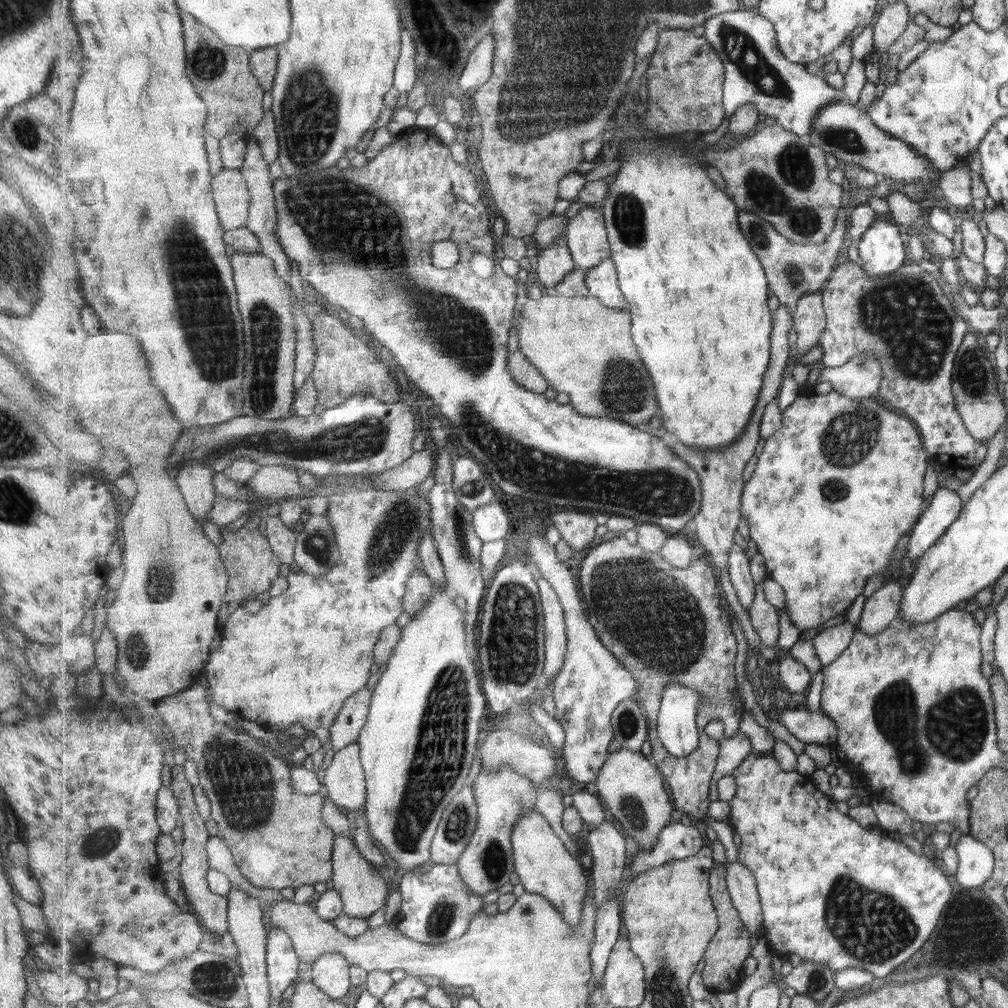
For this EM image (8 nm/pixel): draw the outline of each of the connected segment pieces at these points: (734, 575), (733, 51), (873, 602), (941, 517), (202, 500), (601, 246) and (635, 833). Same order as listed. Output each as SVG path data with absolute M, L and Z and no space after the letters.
M733 544L729 550L729 568L726 570L737 599L747 611L750 611L756 599L755 582L751 577L749 558L737 544Z
M738 10L718 14L717 16L708 18L704 22L705 32L704 37L709 39L717 54L724 61L726 68L725 82L724 82L724 107L725 112L729 118L739 110L744 104L754 104L761 114L773 117L777 123L785 127L789 132L795 134L811 134L811 125L819 111L827 106L829 103L839 101L853 104L858 103L858 94L861 87L866 83L865 75L863 73L863 62L855 59L850 60L848 72L844 76L843 89L833 88L829 86L823 79L821 73L810 74L804 64L796 63L789 60L780 49L774 24L767 20L760 13L753 13L749 10Z
M887 579L880 588L864 600L855 628L867 635L885 631L893 620L896 620L901 600L901 588Z
M938 487L933 493L928 502L928 506L922 509L922 513L913 526L912 533L909 534L907 545L905 546L905 554L907 558L915 560L916 564L918 558L943 534L943 531L957 518L961 510L962 502L957 497L955 491L951 491L946 487Z
M185 461L175 480L195 518L206 520L216 501L215 471L199 461Z
M587 207L581 210L568 222L565 234L577 268L588 270L612 258L608 227L598 209Z
M621 748L612 752L596 779L598 794L620 830L635 840L639 850L649 852L659 842L660 832L671 822L673 801L665 790L664 775L650 757Z

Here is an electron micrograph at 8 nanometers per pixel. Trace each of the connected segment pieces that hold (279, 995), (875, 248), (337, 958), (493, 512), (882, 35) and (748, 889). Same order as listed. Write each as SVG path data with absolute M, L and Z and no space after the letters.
M271 926L268 933L268 977L273 1003L283 1002L283 992L299 976L299 958L292 938L281 927Z
M881 218L873 219L856 243L858 263L869 278L881 278L898 270L905 260L905 246L897 228Z
M341 953L322 954L313 964L310 977L332 999L342 1001L349 994L352 983L350 962Z
M491 503L473 511L473 528L483 542L493 542L509 534L511 520L501 506Z
M901 1L883 4L872 30L875 52L887 52L889 45L897 40L907 24L908 10Z
M742 862L727 863L726 881L733 905L740 912L744 925L757 937L764 926L764 908L760 900L757 879L753 871Z

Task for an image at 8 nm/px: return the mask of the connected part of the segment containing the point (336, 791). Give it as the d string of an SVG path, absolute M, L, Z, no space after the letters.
M350 744L334 752L324 773L324 786L330 799L340 808L361 812L366 806L368 782L362 765L360 746Z

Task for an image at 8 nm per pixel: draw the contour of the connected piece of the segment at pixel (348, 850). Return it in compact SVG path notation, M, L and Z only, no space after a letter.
M336 835L332 851L332 868L333 888L341 895L345 914L367 919L373 912L385 909L389 898L390 877L361 854L352 837Z

